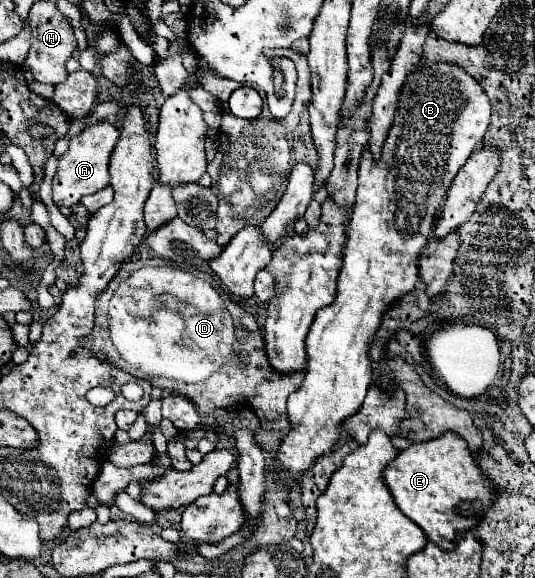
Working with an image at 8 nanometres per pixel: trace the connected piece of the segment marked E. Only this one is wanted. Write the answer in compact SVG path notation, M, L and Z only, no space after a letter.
M445 432L435 440L411 444L407 450L401 450L397 454L397 458L385 468L383 476L385 476L385 484L389 486L399 510L403 510L407 514L407 518L411 518L415 524L419 524L423 528L423 532L427 534L427 540L435 542L441 550L447 550L447 552L455 548L459 534L479 526L479 520L485 518L485 514L489 512L489 508L495 500L493 482L489 478L485 478L485 474L477 466L473 454L467 448L467 442L459 434L453 434L453 432Z

